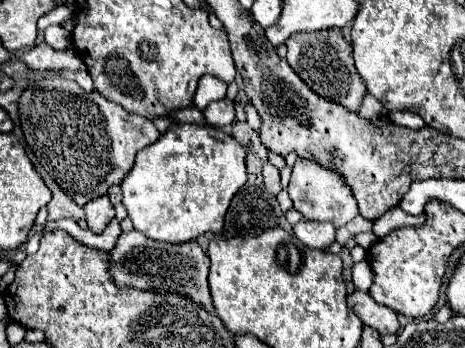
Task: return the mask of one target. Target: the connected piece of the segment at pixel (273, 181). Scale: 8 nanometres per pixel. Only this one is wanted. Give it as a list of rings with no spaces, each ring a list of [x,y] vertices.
[[[266,160],[266,162],[264,162],[264,170],[262,170],[262,174],[264,174],[264,186],[266,186],[272,194],[278,194],[278,192],[282,190],[278,168],[272,166],[272,164]]]

